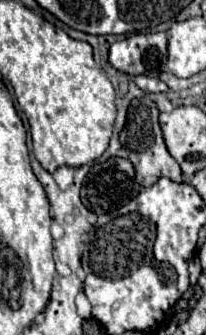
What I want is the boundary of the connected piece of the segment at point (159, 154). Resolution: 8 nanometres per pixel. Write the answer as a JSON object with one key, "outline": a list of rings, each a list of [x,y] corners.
{"outline":[[[143,95],[141,99],[135,99],[129,105],[127,123],[125,123],[123,131],[119,133],[119,143],[129,149],[129,161],[135,167],[137,181],[145,187],[153,185],[159,177],[169,177],[171,181],[183,181],[183,175],[181,175],[181,169],[177,165],[177,161],[169,155],[169,151],[165,147],[163,133],[161,133],[157,117],[159,117],[159,109],[157,109],[155,101],[151,101],[149,95]]]}

